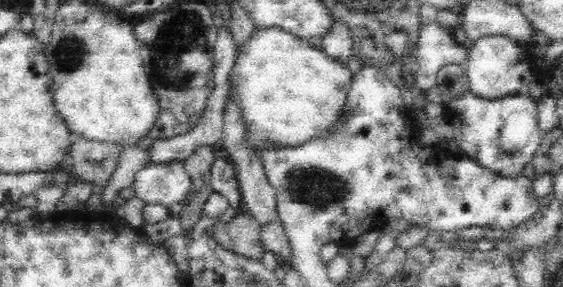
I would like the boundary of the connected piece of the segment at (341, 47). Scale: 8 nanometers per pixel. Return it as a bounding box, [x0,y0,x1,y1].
[320,18,352,62]

